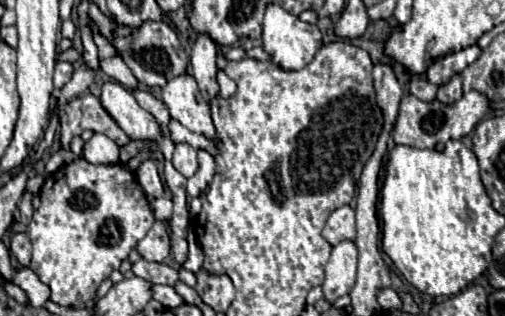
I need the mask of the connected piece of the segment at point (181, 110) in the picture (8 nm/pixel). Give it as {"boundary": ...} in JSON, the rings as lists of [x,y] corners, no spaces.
{"boundary":[[[188,72],[168,80],[162,86],[162,102],[168,106],[170,116],[190,132],[214,138],[216,130],[210,118],[210,106],[202,98],[196,80]]]}

